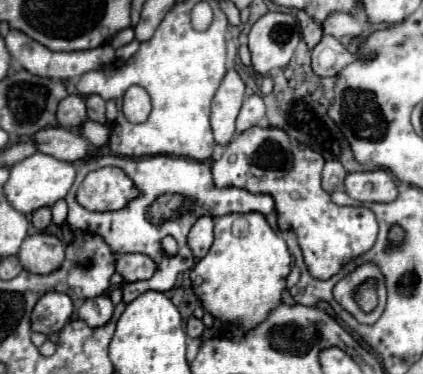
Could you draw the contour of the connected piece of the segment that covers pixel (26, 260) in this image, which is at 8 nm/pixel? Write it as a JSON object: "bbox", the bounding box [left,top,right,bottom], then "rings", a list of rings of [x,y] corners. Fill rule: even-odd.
{"bbox":[18,233,64,275],"rings":[[[48,233],[28,235],[18,253],[20,265],[38,275],[56,271],[64,261],[64,243]]]}

